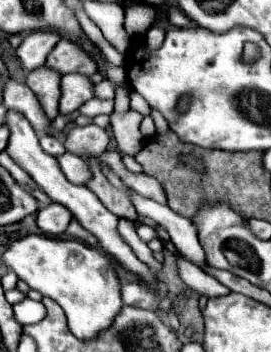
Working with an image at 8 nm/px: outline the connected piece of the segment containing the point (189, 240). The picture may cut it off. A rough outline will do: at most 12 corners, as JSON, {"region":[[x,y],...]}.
{"region":[[131,191],[139,215],[167,229],[181,257],[207,265],[197,227],[167,205]]}

